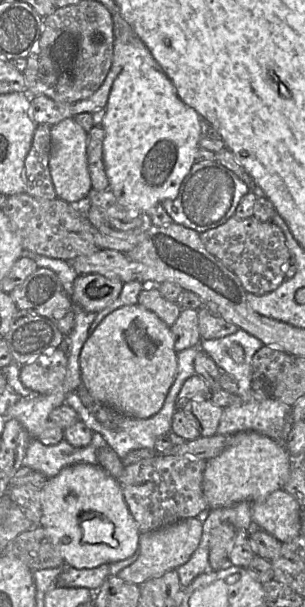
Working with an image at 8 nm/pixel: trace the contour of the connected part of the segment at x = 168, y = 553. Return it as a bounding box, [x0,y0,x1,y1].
[117,517,202,585]

